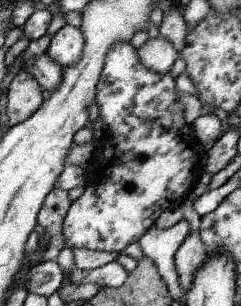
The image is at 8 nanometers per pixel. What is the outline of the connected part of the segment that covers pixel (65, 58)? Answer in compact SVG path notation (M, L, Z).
M65 23L50 40L46 53L62 68L71 66L81 58L85 36L81 28Z

